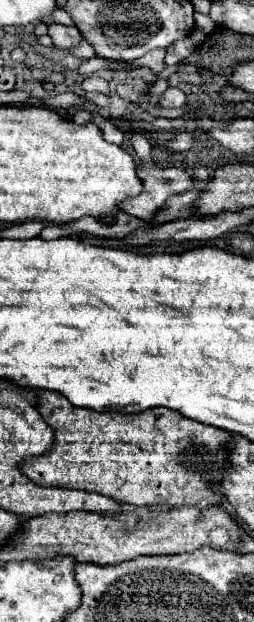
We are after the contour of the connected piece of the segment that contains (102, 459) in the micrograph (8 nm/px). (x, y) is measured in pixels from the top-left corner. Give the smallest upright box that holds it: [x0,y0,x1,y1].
[19,390,231,508]

